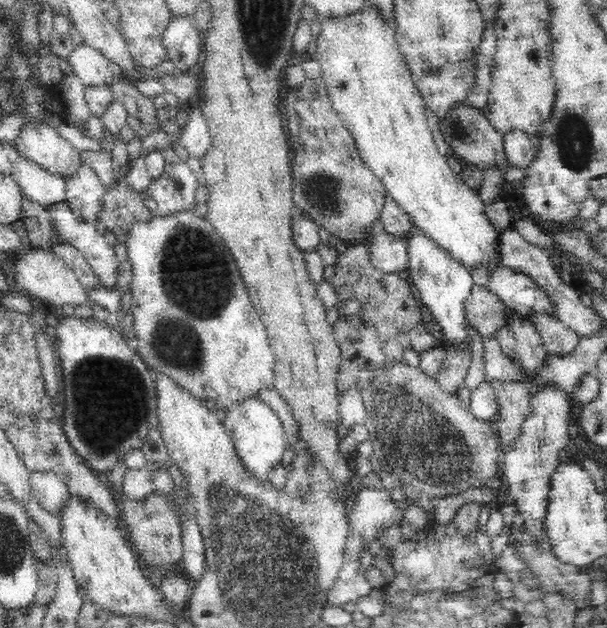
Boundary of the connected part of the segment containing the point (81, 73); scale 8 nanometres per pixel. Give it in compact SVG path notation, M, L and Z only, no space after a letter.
M77 44L66 59L73 68L73 74L83 81L86 88L107 87L109 80L119 76L123 76L127 82L130 82L121 67L107 60L101 52L88 44Z

